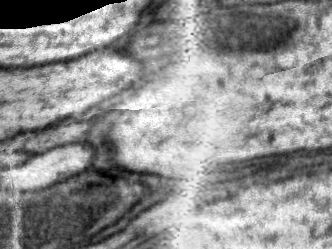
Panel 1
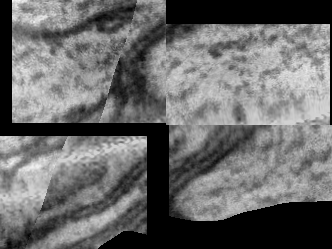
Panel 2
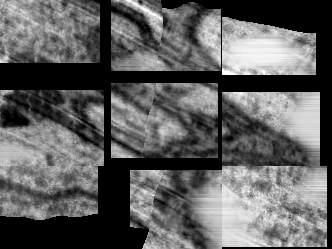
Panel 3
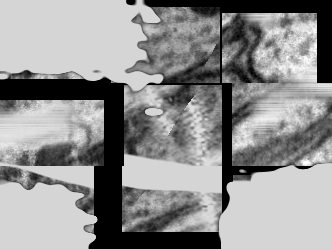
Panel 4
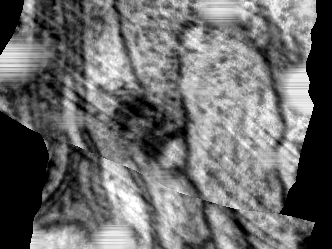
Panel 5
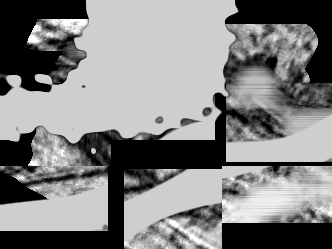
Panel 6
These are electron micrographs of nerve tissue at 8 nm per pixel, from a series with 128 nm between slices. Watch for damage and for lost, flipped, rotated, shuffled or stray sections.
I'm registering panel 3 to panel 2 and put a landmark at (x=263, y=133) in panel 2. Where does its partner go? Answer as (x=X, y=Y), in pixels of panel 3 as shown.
(x=229, y=104)

